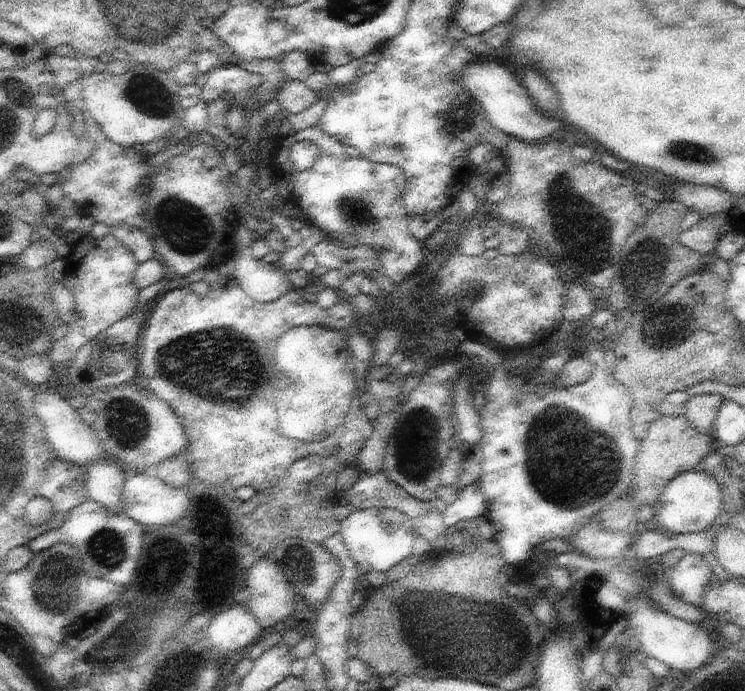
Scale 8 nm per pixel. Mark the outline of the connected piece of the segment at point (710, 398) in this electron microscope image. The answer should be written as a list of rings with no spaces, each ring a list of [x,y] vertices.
[[[702,393],[690,398],[687,404],[686,418],[698,432],[713,432],[714,423],[720,414],[720,406],[724,396],[720,394]]]

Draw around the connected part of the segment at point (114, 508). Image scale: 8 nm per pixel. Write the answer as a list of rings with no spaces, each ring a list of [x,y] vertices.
[[[112,458],[102,462],[98,460],[86,466],[86,488],[89,497],[102,504],[112,514],[124,512],[122,490],[125,480],[126,472]]]

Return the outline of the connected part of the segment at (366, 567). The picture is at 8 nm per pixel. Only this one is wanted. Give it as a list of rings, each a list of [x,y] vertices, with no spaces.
[[[370,507],[350,513],[341,522],[339,534],[364,575],[370,572],[388,572],[396,564],[400,564],[412,554],[412,546],[418,536],[412,520],[390,507]]]

